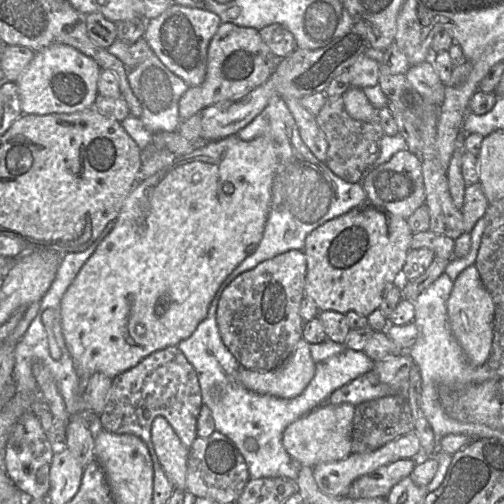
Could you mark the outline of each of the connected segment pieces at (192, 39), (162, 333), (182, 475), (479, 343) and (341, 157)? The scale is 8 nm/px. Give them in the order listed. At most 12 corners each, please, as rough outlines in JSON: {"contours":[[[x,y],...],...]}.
{"contours":[[[174,3],[143,39],[189,87],[205,79],[221,20]],[[277,146],[138,180],[61,299],[82,379],[189,338],[260,243]],[[157,416],[151,440],[175,490],[186,491],[188,452]],[[475,265],[454,280],[450,331],[469,362],[485,364],[494,304]],[[327,97],[316,122],[325,165],[360,183],[381,151],[380,122],[353,119]]]}

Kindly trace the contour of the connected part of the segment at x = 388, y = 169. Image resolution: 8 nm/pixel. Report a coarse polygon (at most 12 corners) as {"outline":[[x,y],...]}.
{"outline":[[401,150],[361,185],[404,219],[425,204],[421,161]]}

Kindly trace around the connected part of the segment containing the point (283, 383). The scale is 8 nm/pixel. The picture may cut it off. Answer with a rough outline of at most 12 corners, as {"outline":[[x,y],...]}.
{"outline":[[301,338],[279,367],[240,367],[249,391],[283,399],[299,396],[315,375]]}

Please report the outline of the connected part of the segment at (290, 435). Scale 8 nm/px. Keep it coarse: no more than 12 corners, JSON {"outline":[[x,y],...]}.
{"outline":[[324,403],[282,443],[298,467],[351,454],[355,406]]}

